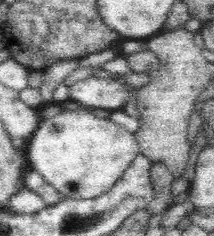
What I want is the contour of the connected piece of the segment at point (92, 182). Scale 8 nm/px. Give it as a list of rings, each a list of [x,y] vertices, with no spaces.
[[[60,109],[57,115],[41,120],[38,130],[30,139],[25,158],[26,167],[36,170],[58,193],[66,195],[69,199],[92,200],[102,193],[107,193],[120,180],[126,169],[130,168],[132,161],[139,154],[135,134],[129,133],[123,126],[115,124],[108,118],[98,118],[82,109],[78,111]]]

